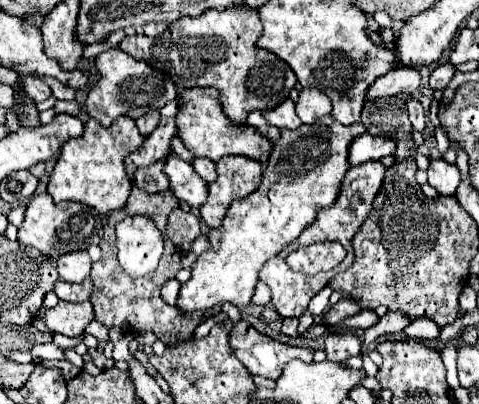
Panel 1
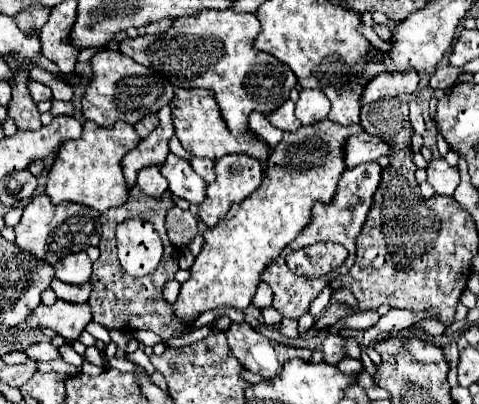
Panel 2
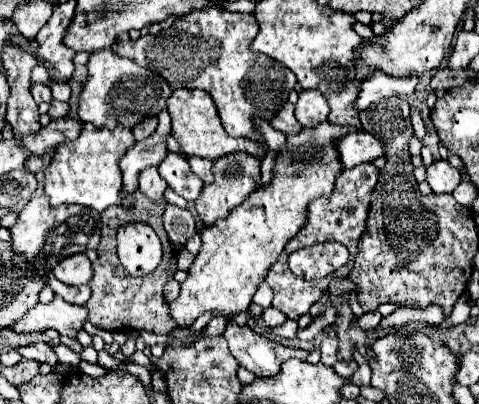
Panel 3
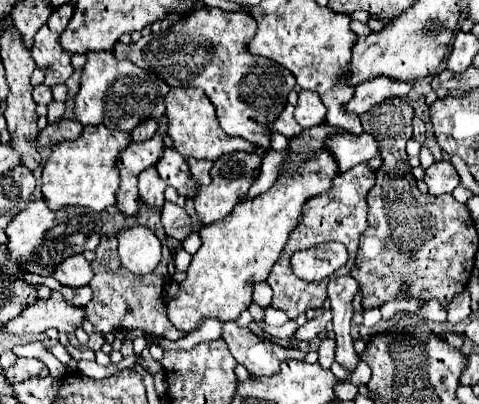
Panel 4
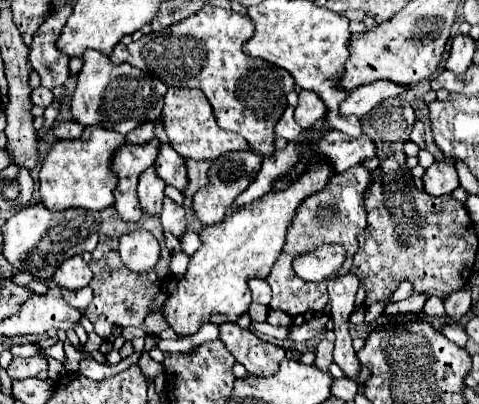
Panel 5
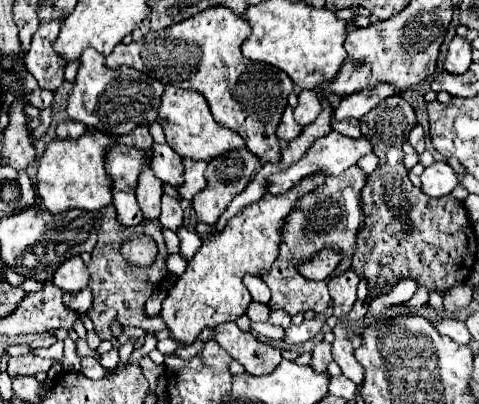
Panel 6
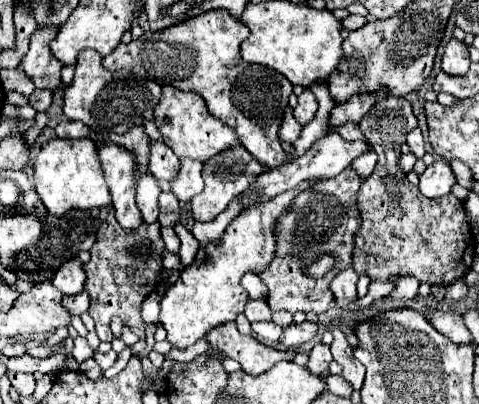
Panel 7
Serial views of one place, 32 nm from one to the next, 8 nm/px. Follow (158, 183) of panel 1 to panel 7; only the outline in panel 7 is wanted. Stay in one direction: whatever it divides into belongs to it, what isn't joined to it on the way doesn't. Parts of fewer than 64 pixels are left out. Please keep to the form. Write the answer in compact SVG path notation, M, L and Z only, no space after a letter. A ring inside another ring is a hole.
M150 172L142 174L142 178L138 180L138 186L136 186L136 204L140 208L144 224L156 222L156 216L158 216L158 196L160 196L158 180L154 180Z

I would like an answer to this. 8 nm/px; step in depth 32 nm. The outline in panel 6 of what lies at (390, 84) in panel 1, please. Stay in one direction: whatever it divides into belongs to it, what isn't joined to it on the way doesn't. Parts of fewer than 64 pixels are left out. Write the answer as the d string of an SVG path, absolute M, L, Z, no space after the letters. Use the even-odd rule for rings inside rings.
M376 84L374 88L364 88L348 98L344 98L338 108L334 108L334 118L336 120L350 120L356 118L360 120L364 114L368 114L380 100L394 96L396 90L390 88L388 84Z

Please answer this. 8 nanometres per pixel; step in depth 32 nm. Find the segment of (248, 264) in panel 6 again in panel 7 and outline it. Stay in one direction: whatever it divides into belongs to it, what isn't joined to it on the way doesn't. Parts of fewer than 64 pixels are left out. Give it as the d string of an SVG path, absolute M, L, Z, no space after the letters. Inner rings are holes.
M304 182L296 190L276 196L268 204L258 204L248 212L236 216L228 224L224 236L218 242L208 244L204 252L196 256L192 266L180 274L180 278L160 298L160 324L168 332L166 340L172 346L184 350L204 338L218 324L236 320L236 316L242 314L248 294L240 286L240 278L246 272L262 272L270 264L276 242L272 232L274 220L290 208L292 198L296 198L300 190L306 190L314 184L316 182Z

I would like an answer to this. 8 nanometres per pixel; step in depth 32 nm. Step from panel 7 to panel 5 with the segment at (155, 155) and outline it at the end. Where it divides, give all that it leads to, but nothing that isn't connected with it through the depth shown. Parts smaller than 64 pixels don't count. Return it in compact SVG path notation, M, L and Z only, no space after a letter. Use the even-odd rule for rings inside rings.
M162 144L156 164L154 164L156 174L170 186L184 190L184 186L188 184L186 180L186 164L184 158L178 156L178 152L174 152L174 148L170 144Z

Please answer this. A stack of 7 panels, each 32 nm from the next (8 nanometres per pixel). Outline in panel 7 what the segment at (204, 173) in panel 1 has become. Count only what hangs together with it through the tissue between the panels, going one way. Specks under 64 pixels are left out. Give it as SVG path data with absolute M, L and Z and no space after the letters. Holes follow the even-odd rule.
M180 158L180 172L178 172L176 180L170 182L170 188L180 202L188 202L188 200L192 200L192 196L202 192L204 180L202 180L200 172L202 172L202 162L190 160L190 158L186 158L186 160Z

